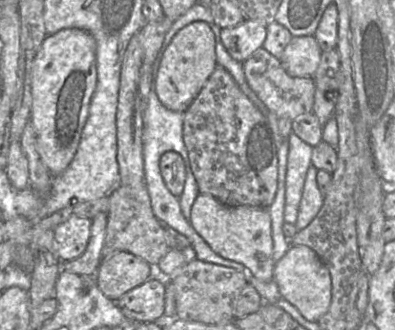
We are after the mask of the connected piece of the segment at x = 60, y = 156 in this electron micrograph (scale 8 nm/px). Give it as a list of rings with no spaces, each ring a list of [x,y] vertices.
[[[65,28],[45,37],[32,63],[30,121],[35,131],[37,152],[52,178],[68,167],[76,153],[96,84],[96,42],[90,33],[79,28]]]

